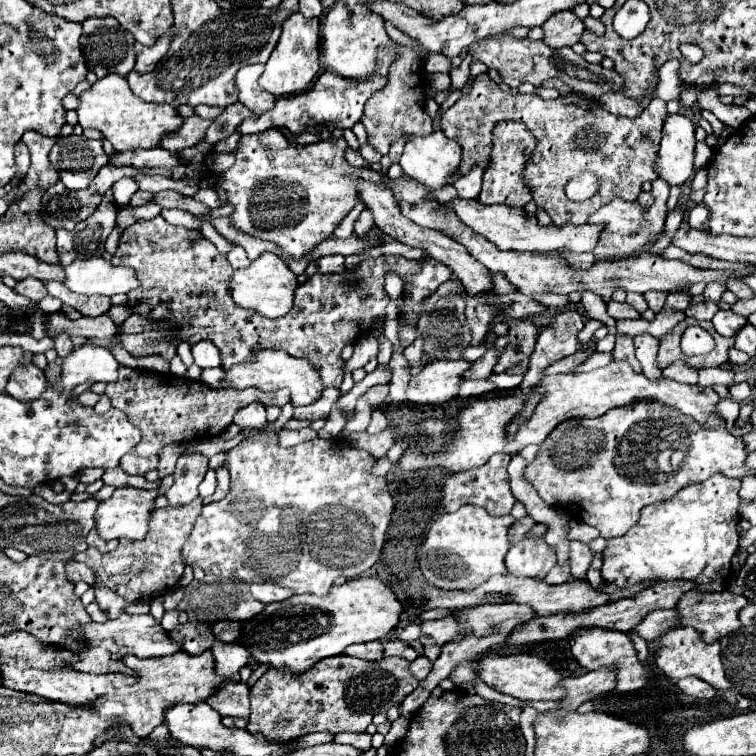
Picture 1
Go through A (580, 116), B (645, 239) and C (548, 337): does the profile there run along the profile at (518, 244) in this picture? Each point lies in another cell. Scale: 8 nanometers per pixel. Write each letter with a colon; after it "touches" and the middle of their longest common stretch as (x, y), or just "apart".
A: touches (569, 222)
B: touches (600, 233)
C: apart

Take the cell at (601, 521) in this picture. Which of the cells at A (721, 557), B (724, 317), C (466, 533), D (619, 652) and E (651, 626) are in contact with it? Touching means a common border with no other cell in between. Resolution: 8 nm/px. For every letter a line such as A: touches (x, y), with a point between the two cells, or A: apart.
A: touches (673, 497)
B: apart
C: apart
D: apart
E: apart

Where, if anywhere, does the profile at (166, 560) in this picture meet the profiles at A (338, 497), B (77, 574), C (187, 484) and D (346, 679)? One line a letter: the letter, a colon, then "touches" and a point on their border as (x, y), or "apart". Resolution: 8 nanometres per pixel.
A: touches (189, 535)
B: touches (87, 566)
C: touches (185, 503)
D: apart

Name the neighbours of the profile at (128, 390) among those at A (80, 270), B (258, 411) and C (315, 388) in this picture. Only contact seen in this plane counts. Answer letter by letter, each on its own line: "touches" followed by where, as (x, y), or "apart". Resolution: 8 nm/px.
A: apart
B: touches (246, 406)
C: touches (261, 390)

